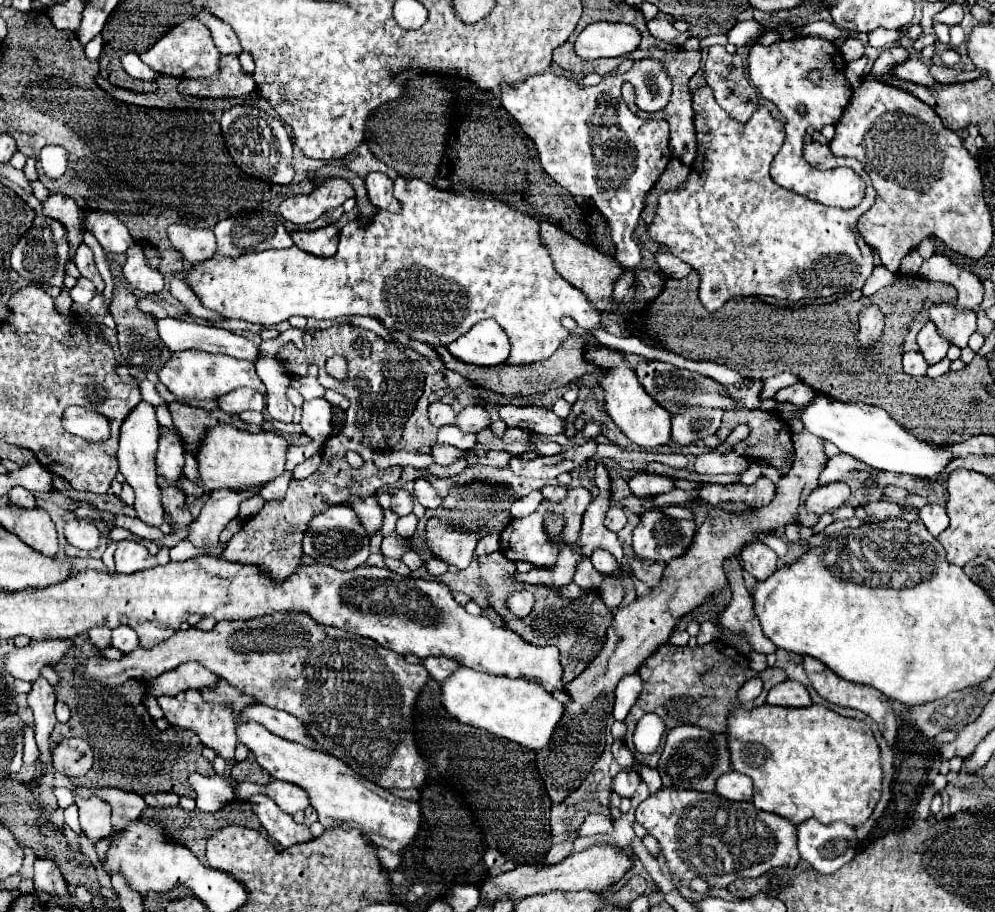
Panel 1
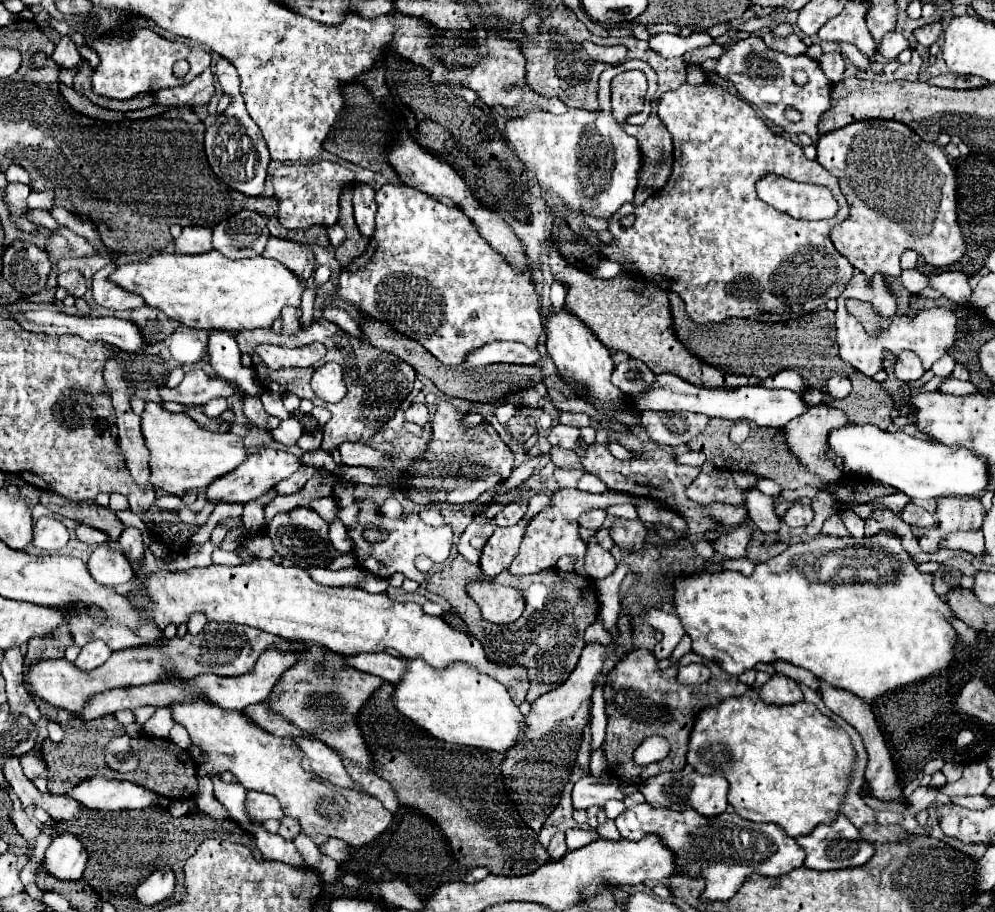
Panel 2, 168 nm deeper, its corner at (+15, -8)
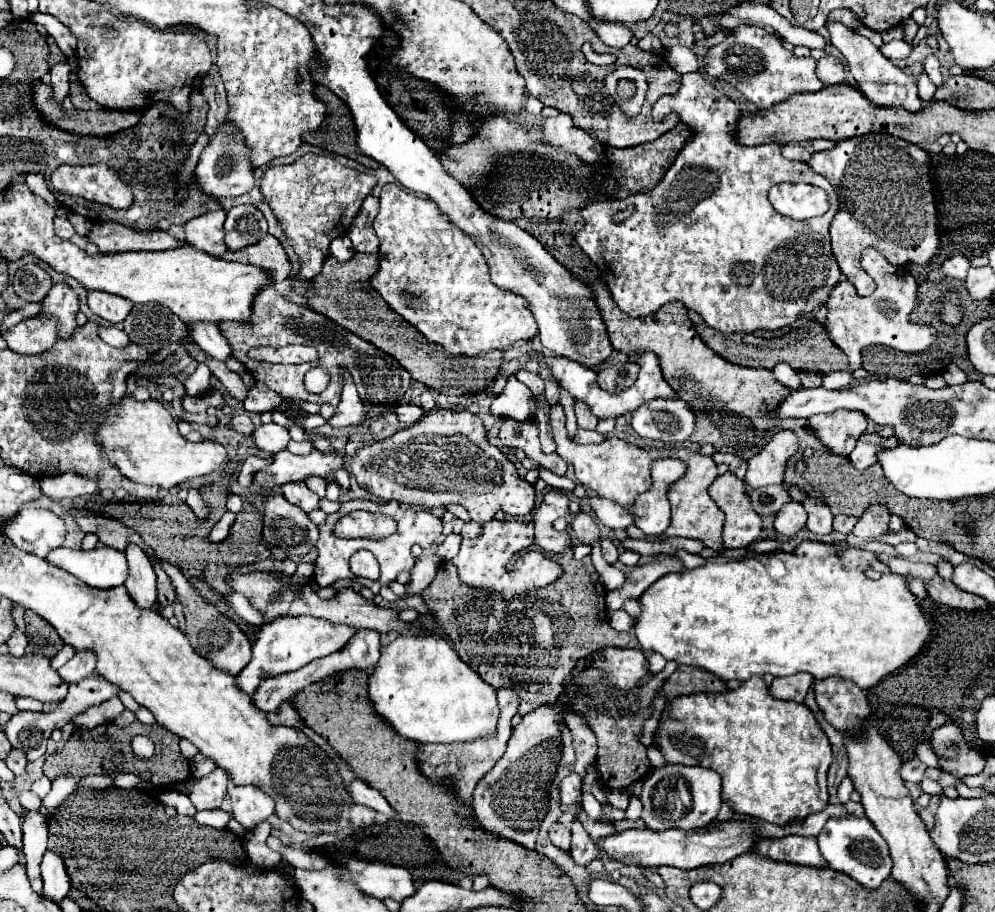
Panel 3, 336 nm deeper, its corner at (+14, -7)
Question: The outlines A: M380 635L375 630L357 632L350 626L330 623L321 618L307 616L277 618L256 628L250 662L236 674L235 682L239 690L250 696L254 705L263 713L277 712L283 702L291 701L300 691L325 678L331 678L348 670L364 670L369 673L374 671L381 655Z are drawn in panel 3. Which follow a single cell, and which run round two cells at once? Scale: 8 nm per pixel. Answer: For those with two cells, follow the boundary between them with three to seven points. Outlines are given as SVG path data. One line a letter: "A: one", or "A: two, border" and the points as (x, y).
A: two, border (356, 631), (340, 649), (317, 657), (297, 669), (264, 679), (251, 697)

